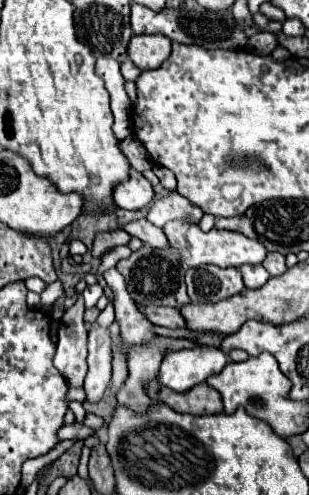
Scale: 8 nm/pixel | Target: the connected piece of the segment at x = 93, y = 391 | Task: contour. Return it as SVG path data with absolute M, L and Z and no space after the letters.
M93 326L89 330L89 356L87 356L89 372L85 376L85 392L87 402L95 404L101 400L107 390L107 382L111 380L111 338L109 330Z

